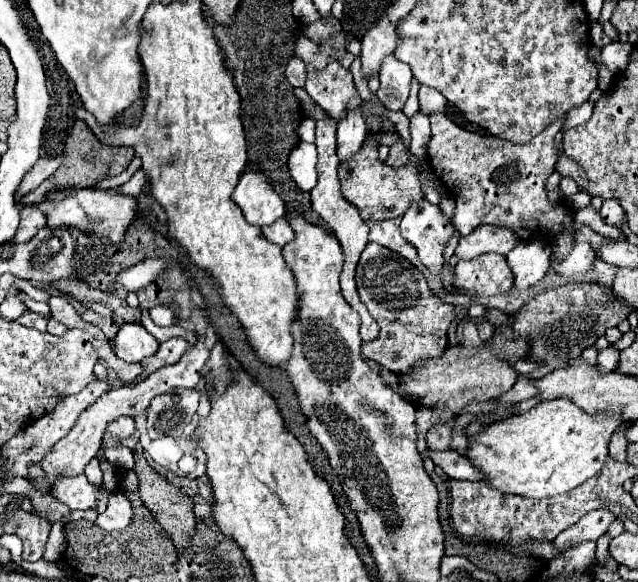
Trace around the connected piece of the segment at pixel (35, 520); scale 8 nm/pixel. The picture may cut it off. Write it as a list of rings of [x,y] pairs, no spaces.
[[[18,509],[18,513],[14,513],[4,523],[6,533],[14,533],[22,539],[22,543],[24,543],[22,559],[24,561],[38,561],[42,557],[50,527],[52,527],[50,521],[46,521],[44,517],[38,517],[34,513],[28,513],[24,509]]]

